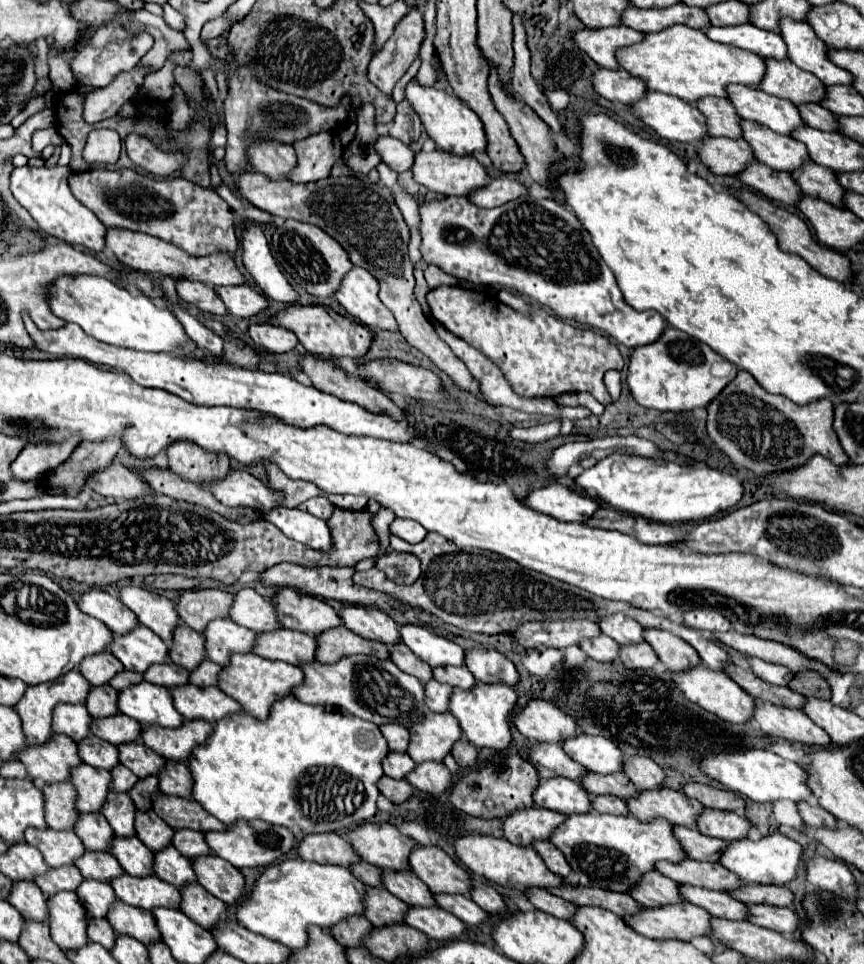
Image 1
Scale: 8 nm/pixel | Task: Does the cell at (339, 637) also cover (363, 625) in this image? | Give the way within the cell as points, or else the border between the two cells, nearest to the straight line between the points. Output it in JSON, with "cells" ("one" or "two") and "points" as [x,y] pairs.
{"cells":"two","points":[[343,625],[351,632],[367,640],[386,644],[391,650]]}

